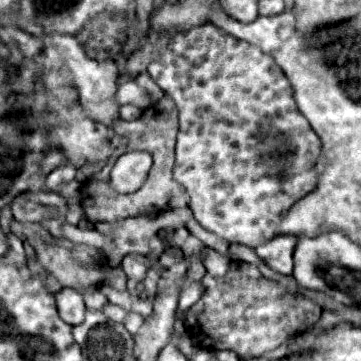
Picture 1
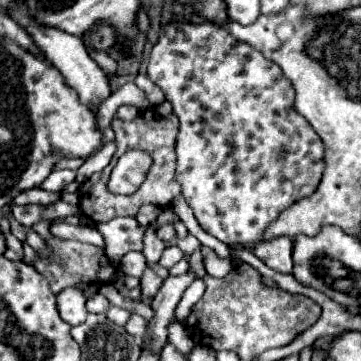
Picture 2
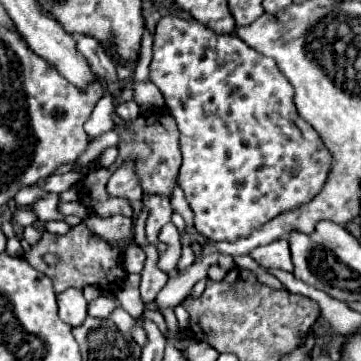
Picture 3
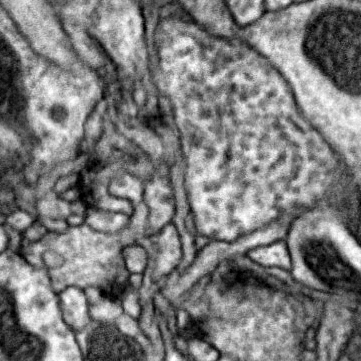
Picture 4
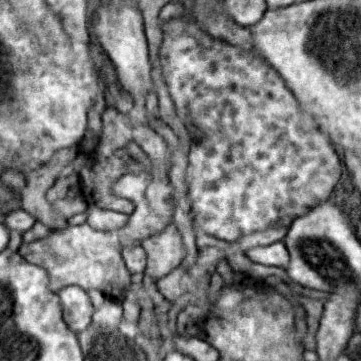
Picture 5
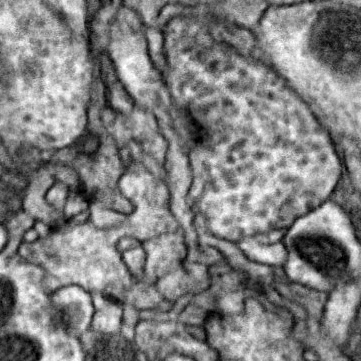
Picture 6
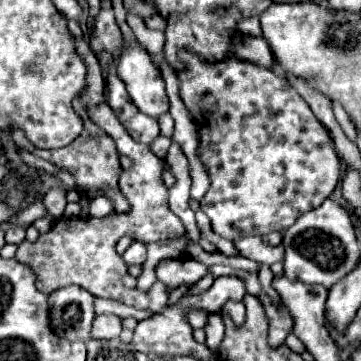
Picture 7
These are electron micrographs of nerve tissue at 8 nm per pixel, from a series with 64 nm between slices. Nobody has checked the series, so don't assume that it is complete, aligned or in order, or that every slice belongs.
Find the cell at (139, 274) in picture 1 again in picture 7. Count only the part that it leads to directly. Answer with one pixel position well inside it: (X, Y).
(136, 255)

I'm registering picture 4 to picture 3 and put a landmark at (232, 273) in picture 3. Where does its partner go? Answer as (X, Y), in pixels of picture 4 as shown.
(232, 273)

